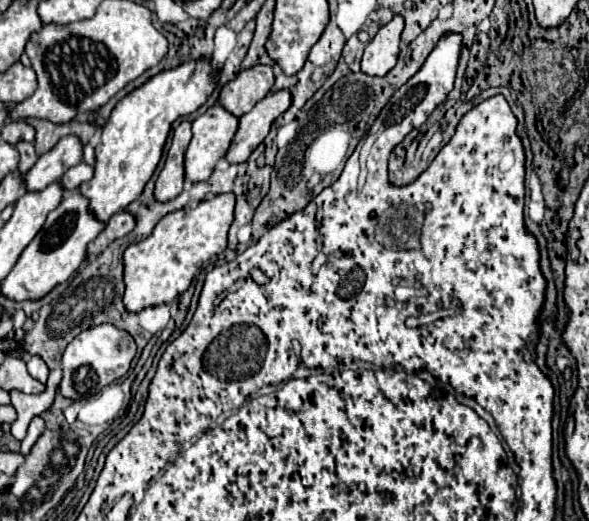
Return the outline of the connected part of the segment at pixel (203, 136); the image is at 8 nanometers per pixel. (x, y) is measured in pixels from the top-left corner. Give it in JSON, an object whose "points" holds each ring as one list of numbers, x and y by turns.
{"points":[[215,104,193,120,193,140,185,152,185,176,191,182,207,180,215,164,225,158,237,132,239,118]]}

